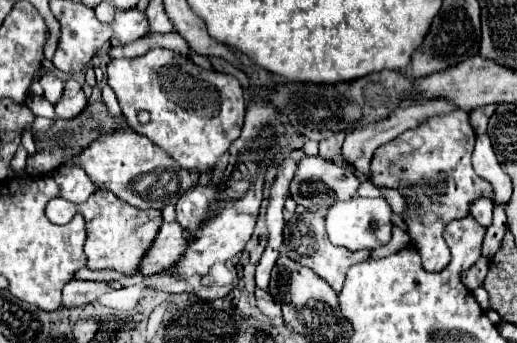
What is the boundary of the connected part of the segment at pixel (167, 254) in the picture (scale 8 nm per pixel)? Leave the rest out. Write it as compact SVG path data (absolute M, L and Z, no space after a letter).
M164 222L158 236L154 238L154 244L150 246L150 252L142 260L140 272L144 276L150 276L150 274L160 274L166 268L172 268L186 248L188 240L184 236L184 230L176 222L170 224Z

